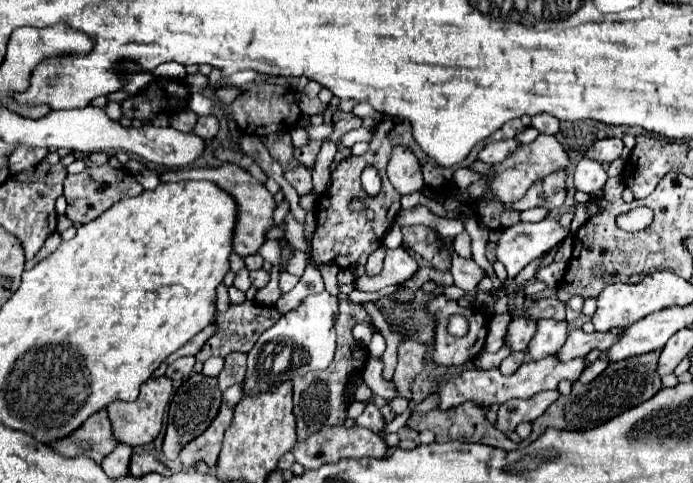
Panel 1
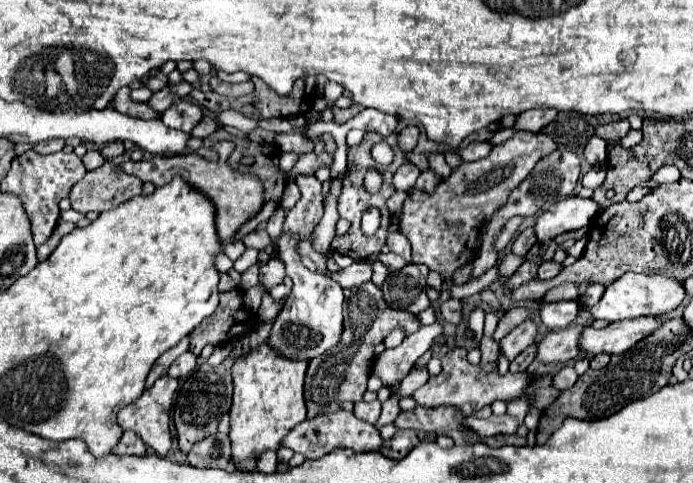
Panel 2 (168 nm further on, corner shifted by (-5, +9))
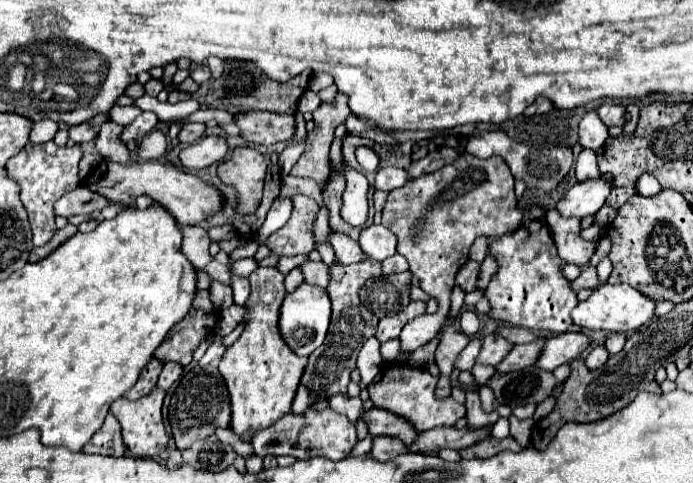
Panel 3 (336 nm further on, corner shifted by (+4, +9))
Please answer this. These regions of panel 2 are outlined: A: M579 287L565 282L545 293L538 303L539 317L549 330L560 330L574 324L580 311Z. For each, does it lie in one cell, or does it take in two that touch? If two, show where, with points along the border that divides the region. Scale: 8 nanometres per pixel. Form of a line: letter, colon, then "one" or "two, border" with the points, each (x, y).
A: two, border (577, 300), (555, 299), (541, 301)

